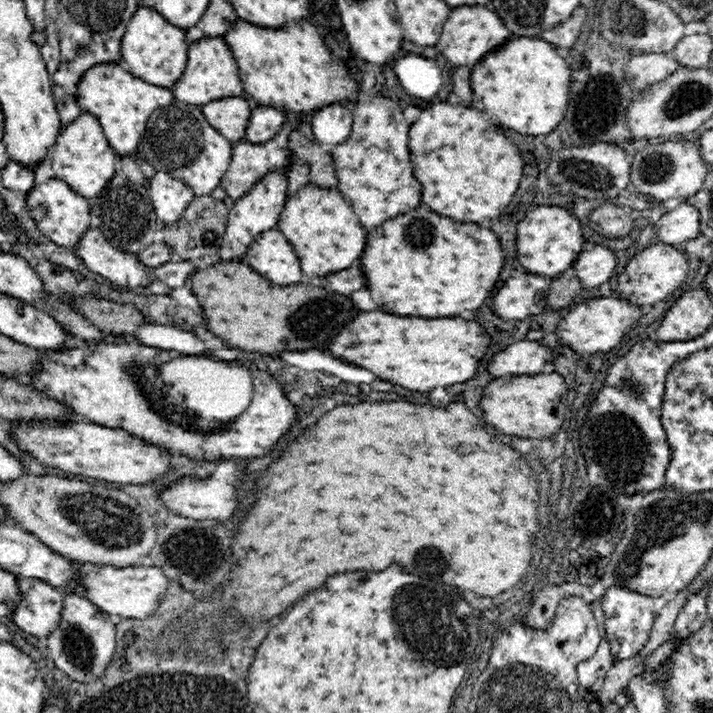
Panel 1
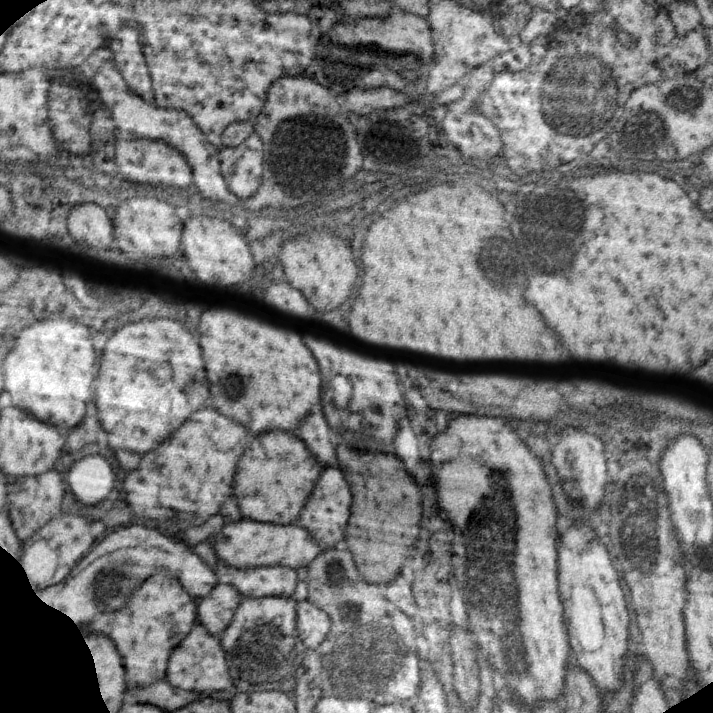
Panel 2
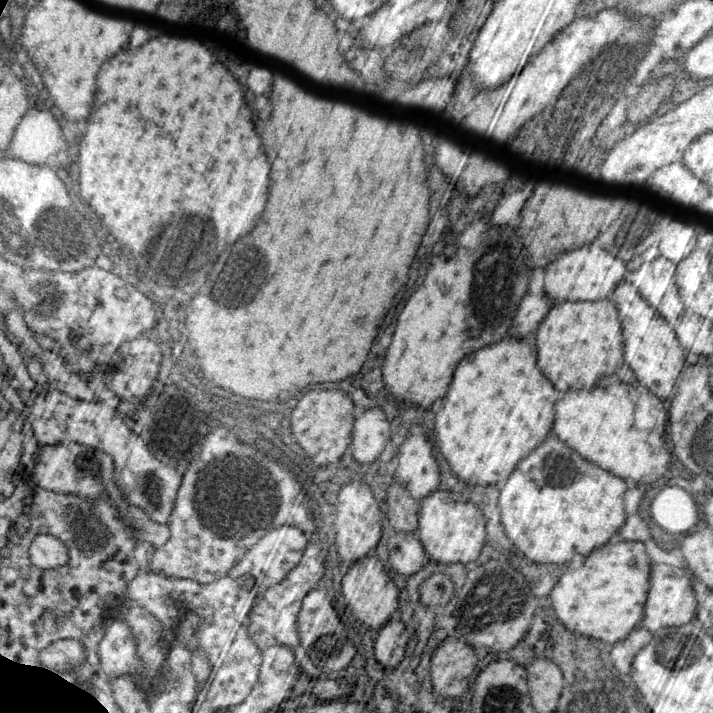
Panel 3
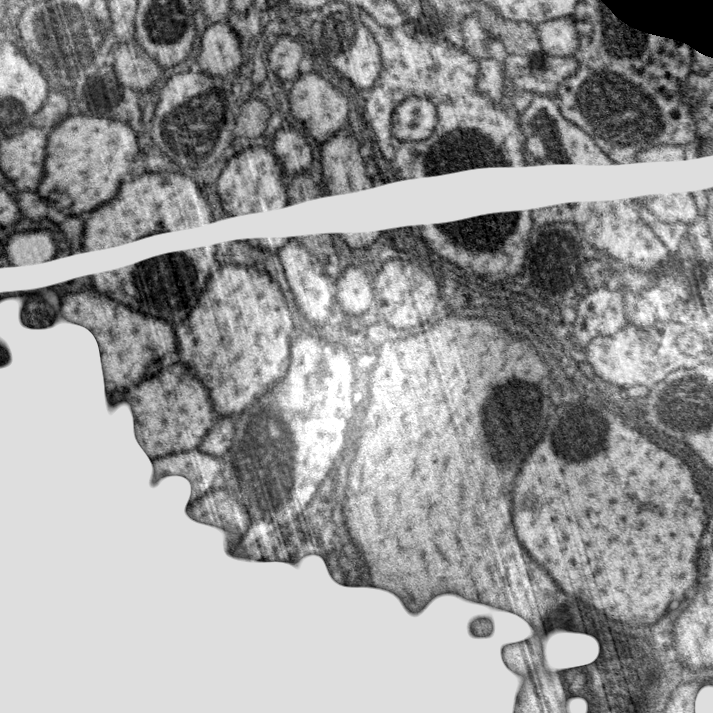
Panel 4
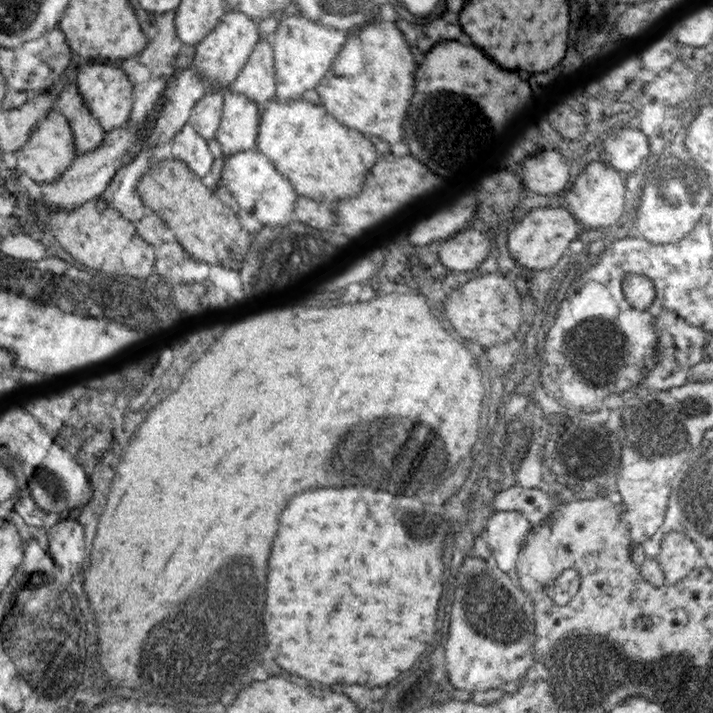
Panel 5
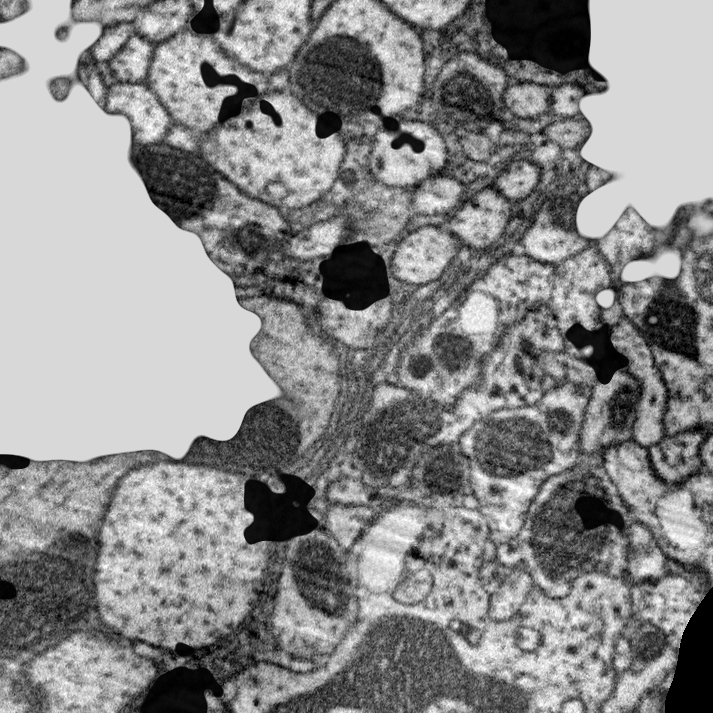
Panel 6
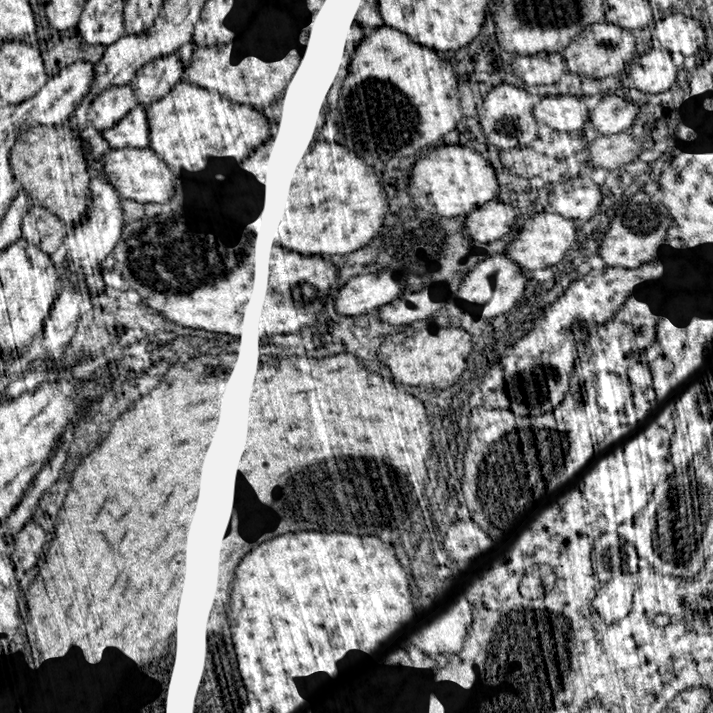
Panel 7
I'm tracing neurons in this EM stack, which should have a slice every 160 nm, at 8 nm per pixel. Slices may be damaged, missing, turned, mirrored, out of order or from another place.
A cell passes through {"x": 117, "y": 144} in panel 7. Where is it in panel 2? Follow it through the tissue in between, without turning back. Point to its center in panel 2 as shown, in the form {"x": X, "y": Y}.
{"x": 279, "y": 579}

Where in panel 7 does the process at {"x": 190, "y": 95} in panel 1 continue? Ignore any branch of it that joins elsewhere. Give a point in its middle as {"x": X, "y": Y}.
{"x": 102, "y": 23}

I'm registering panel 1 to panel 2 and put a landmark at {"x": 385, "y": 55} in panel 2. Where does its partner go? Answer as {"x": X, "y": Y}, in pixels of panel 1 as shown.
{"x": 656, "y": 562}

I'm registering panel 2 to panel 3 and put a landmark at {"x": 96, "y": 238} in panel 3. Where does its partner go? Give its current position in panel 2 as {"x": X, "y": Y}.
{"x": 605, "y": 170}

